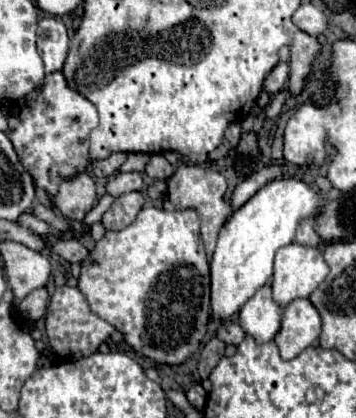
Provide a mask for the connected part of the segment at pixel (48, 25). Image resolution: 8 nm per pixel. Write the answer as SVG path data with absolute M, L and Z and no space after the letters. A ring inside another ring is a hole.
M45 17L38 22L37 50L45 62L45 74L59 72L69 50L67 26L57 17Z

